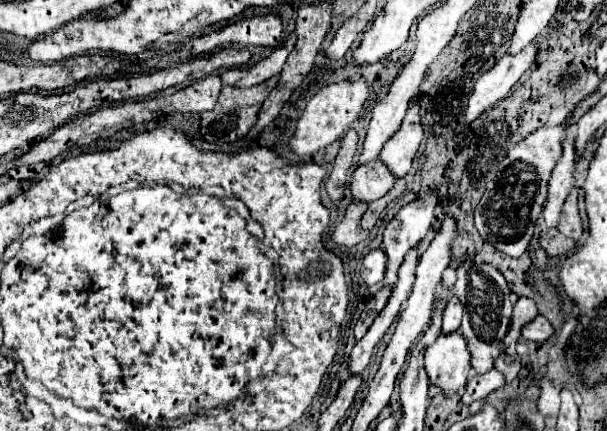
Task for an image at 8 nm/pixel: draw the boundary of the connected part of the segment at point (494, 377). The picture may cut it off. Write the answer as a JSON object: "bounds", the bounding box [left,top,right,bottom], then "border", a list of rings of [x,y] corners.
{"bounds":[461,369,505,405],"border":[[[493,369],[489,373],[483,373],[483,375],[475,375],[467,383],[467,389],[465,389],[461,401],[465,405],[471,405],[473,401],[483,401],[489,393],[493,393],[495,389],[499,389],[503,385],[505,385],[505,377],[497,369]]]}

